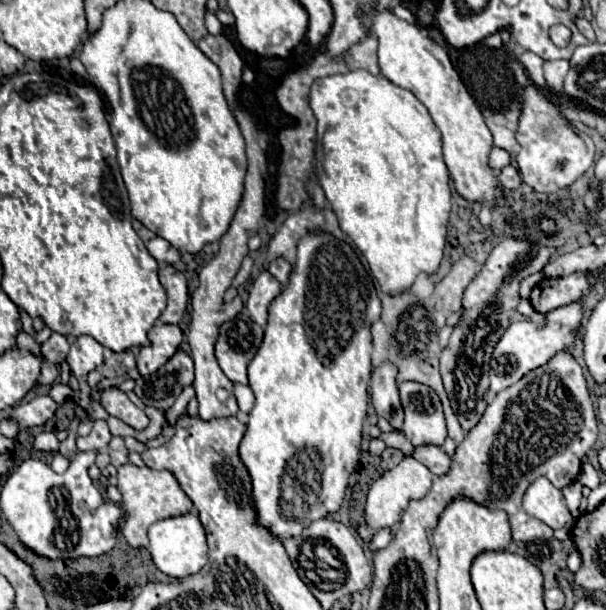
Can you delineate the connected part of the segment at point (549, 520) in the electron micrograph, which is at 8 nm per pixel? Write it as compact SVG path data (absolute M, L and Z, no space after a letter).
M537 478L537 482L533 482L533 486L525 492L523 508L529 516L545 522L553 530L571 522L571 512L565 506L561 490L557 490L547 478Z

